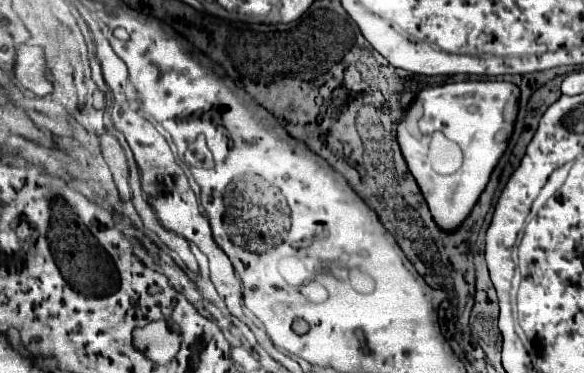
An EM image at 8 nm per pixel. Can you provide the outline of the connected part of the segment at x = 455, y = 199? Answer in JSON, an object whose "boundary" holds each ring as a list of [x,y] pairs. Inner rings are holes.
{"boundary":[[[512,82],[441,84],[421,90],[412,106],[402,114],[398,126],[400,150],[404,152],[410,172],[428,200],[432,216],[436,216],[436,224],[456,228],[456,224],[468,216],[470,208],[486,188],[496,162],[506,150],[518,112],[518,98],[520,90]],[[436,130],[458,142],[464,154],[462,168],[454,174],[438,174],[428,164],[428,144],[432,132]]]}

